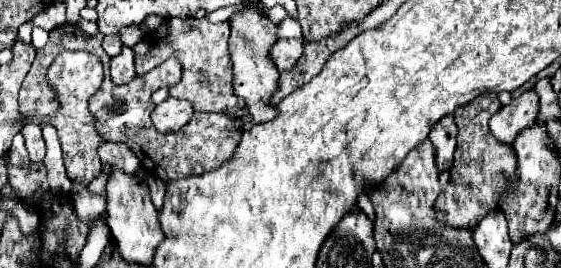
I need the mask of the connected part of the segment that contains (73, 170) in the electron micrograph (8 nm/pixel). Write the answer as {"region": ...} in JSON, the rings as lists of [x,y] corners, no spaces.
{"region":[[[63,51],[55,61],[53,65],[49,67],[49,73],[47,73],[47,81],[51,85],[55,85],[57,89],[57,97],[61,101],[61,109],[53,115],[53,117],[47,116],[32,116],[26,117],[25,125],[33,123],[42,125],[43,121],[49,121],[51,125],[55,125],[57,133],[59,133],[59,141],[61,141],[61,147],[63,147],[63,161],[65,161],[65,167],[67,167],[67,175],[69,179],[81,183],[83,187],[89,185],[91,179],[99,177],[101,169],[103,169],[103,163],[97,155],[97,149],[105,143],[105,139],[99,135],[99,131],[95,129],[95,117],[93,113],[89,113],[87,109],[87,101],[89,97],[99,89],[99,83],[103,81],[103,67],[101,67],[101,61],[97,55],[93,53],[83,53],[83,51]]]}

